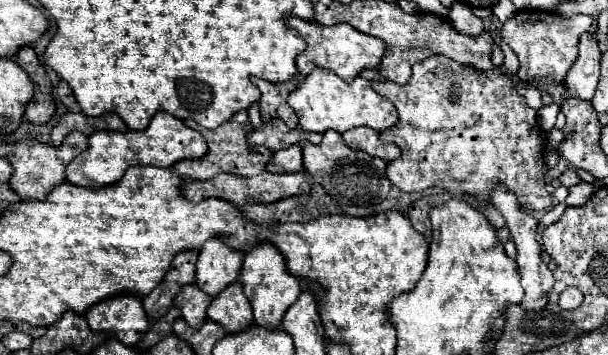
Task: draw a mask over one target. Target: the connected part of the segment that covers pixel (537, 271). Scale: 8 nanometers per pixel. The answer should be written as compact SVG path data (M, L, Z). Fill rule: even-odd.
M497 187L497 191L493 191L493 205L503 213L503 217L507 219L507 225L509 225L509 231L511 231L511 237L515 241L515 247L517 247L517 271L521 275L521 287L525 289L525 297L521 301L521 307L525 311L539 311L547 305L547 299L549 299L549 291L553 289L553 283L555 283L555 277L551 273L551 269L541 261L539 253L539 243L535 239L537 235L537 221L535 217L531 217L527 211L523 211L521 207L517 207L517 201L515 201L515 195L511 191L505 191L503 187Z

